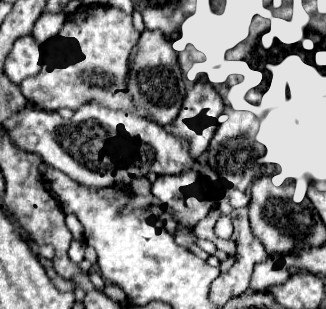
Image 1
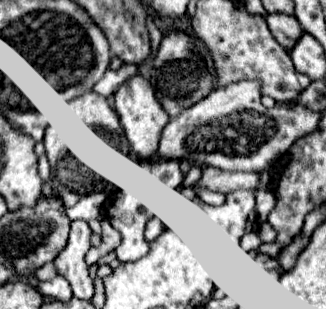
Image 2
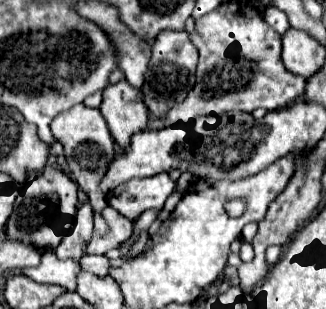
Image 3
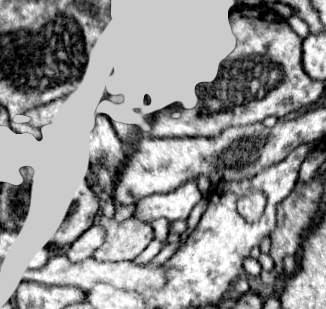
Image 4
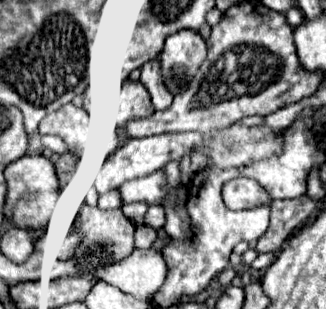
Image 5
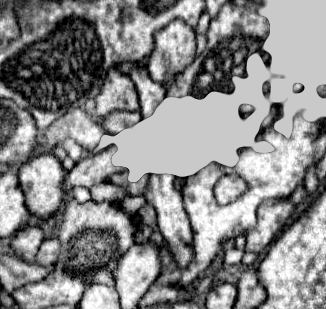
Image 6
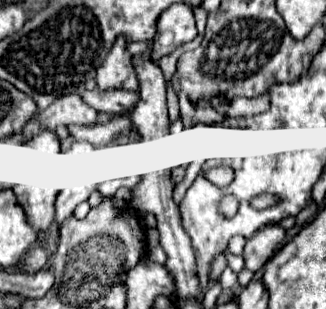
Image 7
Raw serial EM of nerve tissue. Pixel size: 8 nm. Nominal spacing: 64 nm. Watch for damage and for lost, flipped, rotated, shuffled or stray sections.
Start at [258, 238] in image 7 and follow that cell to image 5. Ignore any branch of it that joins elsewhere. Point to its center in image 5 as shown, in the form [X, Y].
[287, 216]

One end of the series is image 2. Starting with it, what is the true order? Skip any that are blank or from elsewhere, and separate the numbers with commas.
2, 1, 3, 4, 5, 6, 7

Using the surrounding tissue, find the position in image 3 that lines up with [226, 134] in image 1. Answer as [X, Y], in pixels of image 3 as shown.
[99, 134]

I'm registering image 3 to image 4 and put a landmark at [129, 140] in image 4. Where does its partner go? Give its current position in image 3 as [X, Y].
[119, 136]

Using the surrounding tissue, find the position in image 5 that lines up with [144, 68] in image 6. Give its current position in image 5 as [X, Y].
[156, 72]

